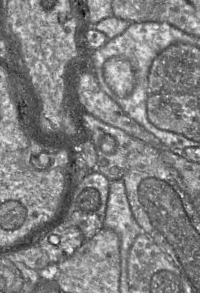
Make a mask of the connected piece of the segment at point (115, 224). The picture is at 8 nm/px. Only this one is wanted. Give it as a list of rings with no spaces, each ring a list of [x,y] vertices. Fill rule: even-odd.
[[[122,179],[109,182],[103,225],[118,234],[120,238],[120,258],[127,260],[132,243],[144,231],[132,215]]]

